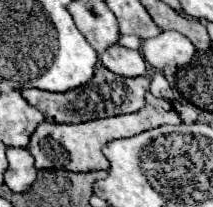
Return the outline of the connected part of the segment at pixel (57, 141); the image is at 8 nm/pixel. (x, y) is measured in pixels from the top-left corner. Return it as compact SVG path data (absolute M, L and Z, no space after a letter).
M149 93L145 107L137 113L93 119L93 121L85 121L85 123L49 123L49 121L43 121L35 129L35 133L31 135L27 151L35 157L37 169L67 169L67 171L75 171L75 173L85 173L85 171L93 171L93 169L109 169L109 161L101 153L101 147L107 141L133 137L133 135L143 133L147 129L155 129L163 123L179 125L181 119L169 101L157 99Z

